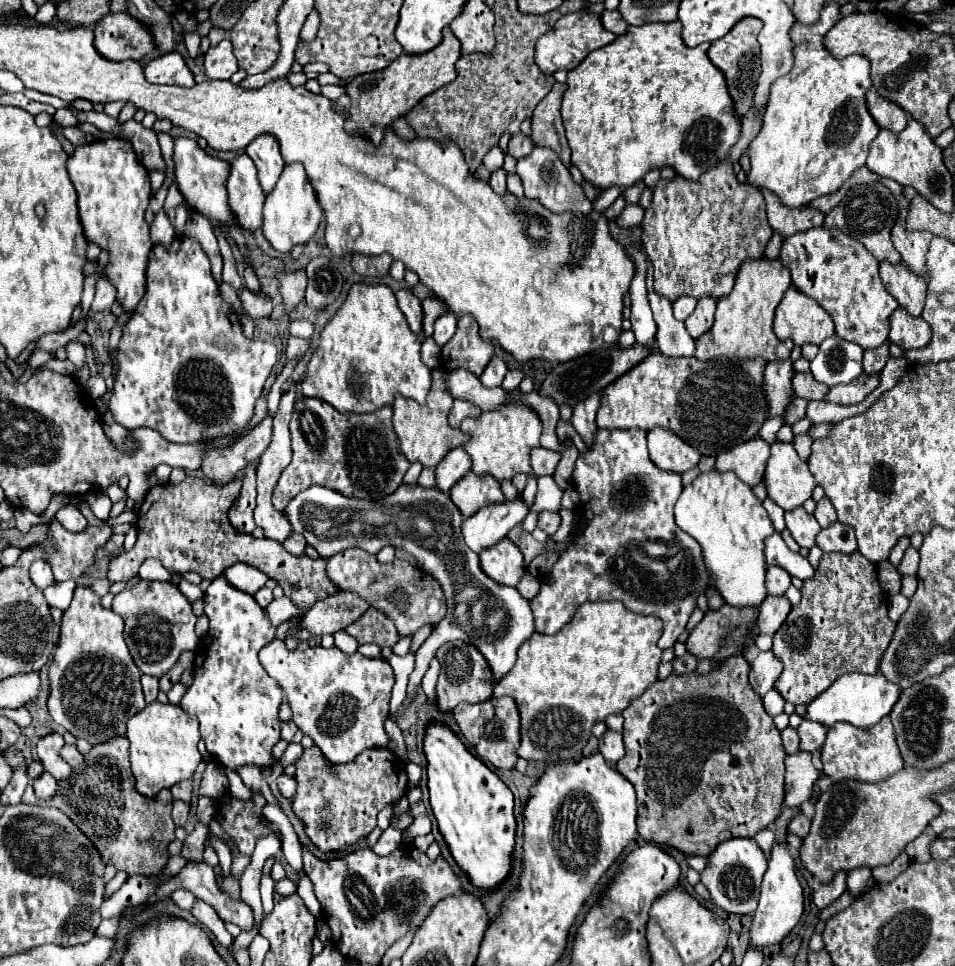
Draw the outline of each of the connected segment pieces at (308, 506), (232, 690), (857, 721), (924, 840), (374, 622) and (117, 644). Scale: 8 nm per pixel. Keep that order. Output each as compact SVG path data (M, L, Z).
M401 484L391 496L383 500L357 500L345 498L329 488L311 486L297 494L285 508L285 516L291 528L301 534L309 546L313 546L321 558L359 546L369 554L377 554L383 546L391 544L403 548L415 556L421 570L437 578L447 598L447 616L435 626L433 634L415 654L415 668L409 676L407 698L391 718L399 718L413 702L417 688L433 660L437 648L449 640L463 640L473 644L487 660L493 672L493 684L497 684L517 660L517 650L535 632L535 620L529 602L517 592L517 588L501 586L481 574L477 566L479 556L473 554L465 542L461 542L461 514L453 506L449 494L441 494L433 488L421 488L417 484Z
M215 578L211 586L205 592L205 616L209 618L209 634L201 640L195 660L193 660L193 684L181 698L179 706L189 714L199 720L199 730L201 738L205 740L207 752L221 762L225 768L237 770L239 766L245 764L259 764L267 766L273 762L271 758L271 748L279 742L279 730L281 730L281 720L279 720L279 706L283 700L283 690L265 674L263 666L259 664L259 650L267 646L275 638L275 626L267 620L265 610L253 602L253 596L241 594L241 590L233 590L225 582L225 578Z
M857 672L843 674L841 678L837 678L837 682L833 682L833 686L829 686L829 690L825 690L821 696L817 696L813 702L807 704L807 712L803 714L803 720L819 722L827 728L837 722L849 722L857 728L869 728L891 712L899 694L901 688L893 686L891 682L885 682L885 678L881 678L879 672L875 676L857 674Z
M921 834L913 844L907 846L907 856L911 858L911 862L929 862L931 860L931 854L929 854L929 842L933 840L935 836L929 836L929 834Z
M369 608L361 620L357 620L353 626L349 626L347 634L357 638L359 644L373 642L377 646L395 646L399 640L397 628L391 618L387 618L383 612Z
M77 588L71 606L63 614L61 620L61 636L49 666L49 698L47 710L55 724L61 724L75 738L85 738L91 746L109 742L121 734L125 734L125 722L139 710L145 708L145 700L141 694L141 672L137 670L125 640L123 640L123 622L119 614L105 610L99 606L99 596L95 596L89 588Z

